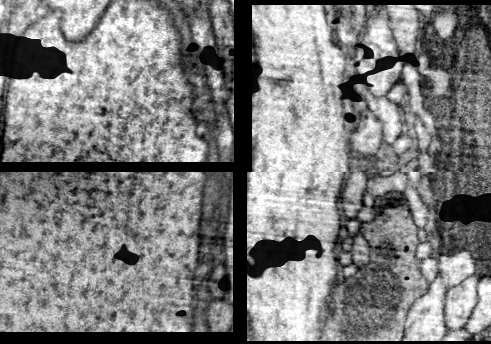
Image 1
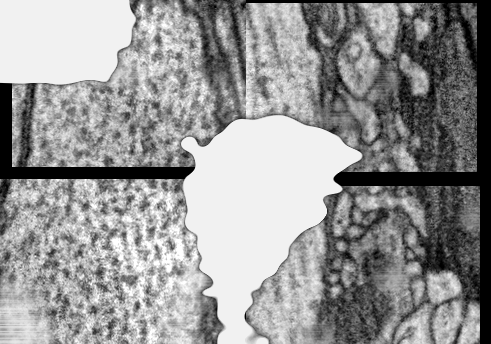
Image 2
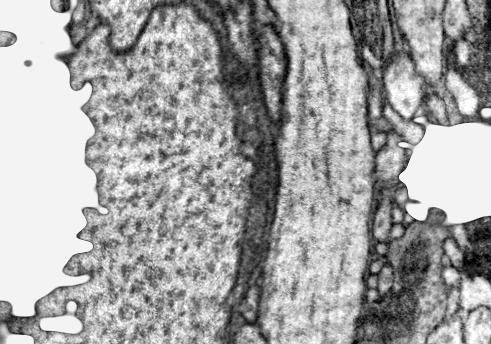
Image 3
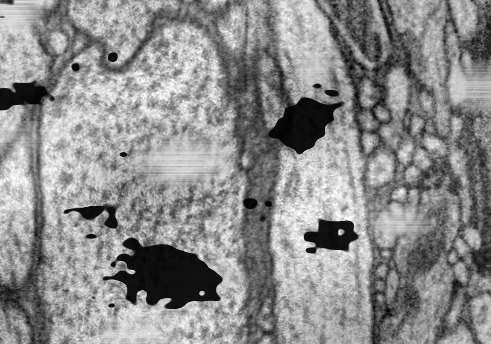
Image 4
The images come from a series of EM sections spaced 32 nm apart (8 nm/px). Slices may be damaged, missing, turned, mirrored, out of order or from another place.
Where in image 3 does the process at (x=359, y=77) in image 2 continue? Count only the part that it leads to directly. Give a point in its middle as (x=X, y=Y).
(x=404, y=87)

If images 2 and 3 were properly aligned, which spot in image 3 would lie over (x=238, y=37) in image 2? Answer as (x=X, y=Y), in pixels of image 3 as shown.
(x=257, y=54)

